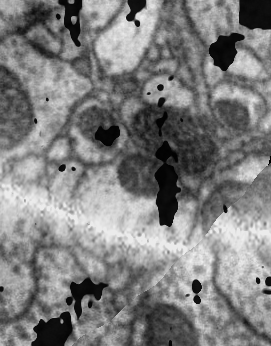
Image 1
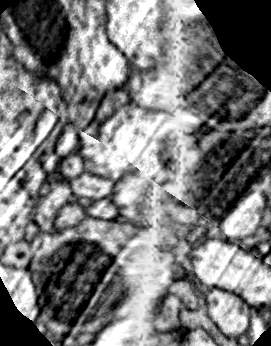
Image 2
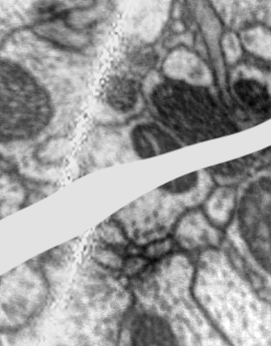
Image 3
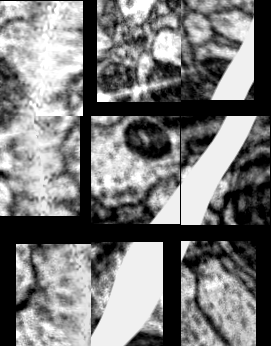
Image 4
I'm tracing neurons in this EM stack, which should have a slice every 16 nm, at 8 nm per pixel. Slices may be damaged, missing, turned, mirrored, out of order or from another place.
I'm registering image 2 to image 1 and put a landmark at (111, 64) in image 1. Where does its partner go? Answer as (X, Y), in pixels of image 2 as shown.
(199, 256)

